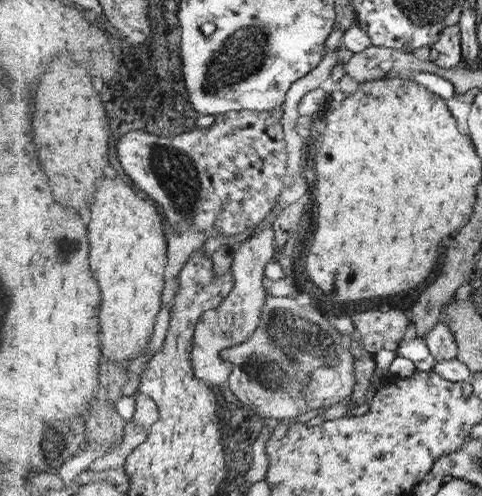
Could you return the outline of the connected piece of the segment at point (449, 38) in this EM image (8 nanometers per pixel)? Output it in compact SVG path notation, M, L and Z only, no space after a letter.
M454 24L444 29L444 33L430 46L429 59L443 68L457 67L462 61L460 47L460 26Z

